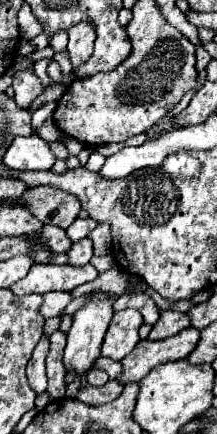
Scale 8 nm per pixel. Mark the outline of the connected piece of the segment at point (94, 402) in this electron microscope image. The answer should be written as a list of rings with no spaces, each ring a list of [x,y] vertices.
[[[109,380],[105,386],[99,386],[99,388],[95,388],[95,386],[85,386],[83,388],[81,386],[79,394],[77,394],[77,400],[85,402],[89,406],[103,406],[103,404],[113,402],[115,398],[119,398],[121,390],[123,390],[123,384],[113,382],[113,380]]]

